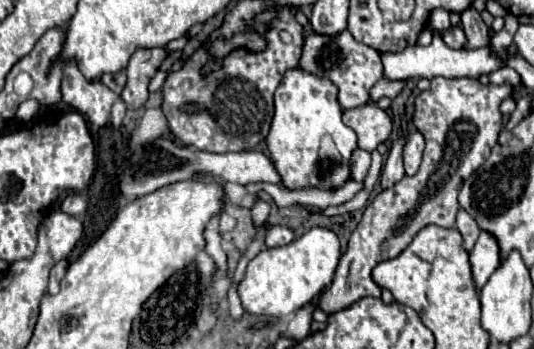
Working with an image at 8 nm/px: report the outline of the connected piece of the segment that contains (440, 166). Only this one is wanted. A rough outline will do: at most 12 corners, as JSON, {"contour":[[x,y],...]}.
{"contour":[[432,78],[414,176],[382,190],[318,306],[380,296],[376,264],[428,224],[498,142],[512,86]]}

